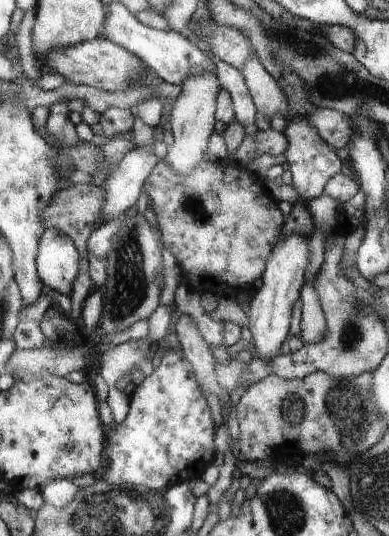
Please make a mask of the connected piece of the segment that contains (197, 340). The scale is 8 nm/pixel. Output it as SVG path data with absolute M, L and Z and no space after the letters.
M179 312L179 318L175 320L175 334L181 344L184 357L192 364L193 374L196 375L197 382L211 393L220 393L215 376L216 359L211 354L211 347L206 339L201 336L195 320L187 314Z

